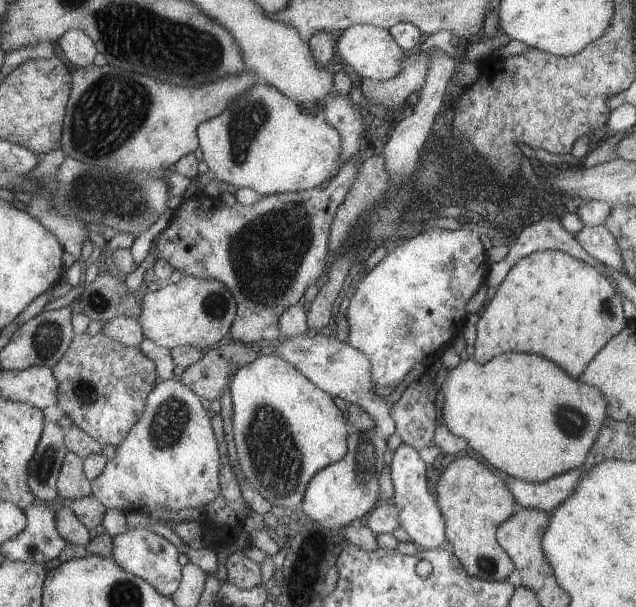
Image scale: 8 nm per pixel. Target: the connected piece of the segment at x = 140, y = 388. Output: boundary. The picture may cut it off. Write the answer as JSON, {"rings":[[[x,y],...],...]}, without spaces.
{"rings":[[[102,332],[97,334],[76,334],[75,340],[71,342],[67,352],[60,358],[54,366],[51,366],[54,376],[59,384],[59,401],[58,406],[66,416],[70,416],[70,420],[80,430],[91,435],[92,440],[98,444],[116,448],[120,442],[127,437],[131,428],[139,420],[140,414],[146,408],[147,396],[152,389],[155,388],[156,372],[154,372],[154,362],[148,360],[140,348],[137,346],[127,347],[108,336],[104,336]]]}

